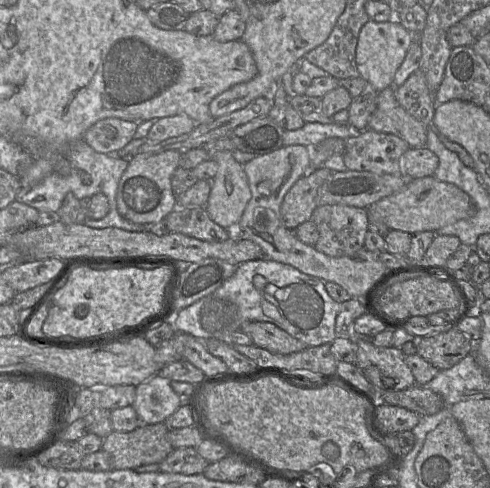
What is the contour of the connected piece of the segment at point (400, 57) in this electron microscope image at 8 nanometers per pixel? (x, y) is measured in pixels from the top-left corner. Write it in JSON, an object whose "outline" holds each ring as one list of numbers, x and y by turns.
{"outline":[[395,18,386,22,369,20,361,29,357,41,355,60,360,76,377,92,393,86,396,71,402,64,413,36]]}

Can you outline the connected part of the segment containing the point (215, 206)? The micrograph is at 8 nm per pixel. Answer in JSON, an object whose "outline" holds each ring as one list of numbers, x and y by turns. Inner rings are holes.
{"outline":[[231,151,212,152,218,164,215,177,210,182,211,191,205,209,210,218,225,229,233,229,240,221,243,212,251,199,251,190,243,165,237,162]]}

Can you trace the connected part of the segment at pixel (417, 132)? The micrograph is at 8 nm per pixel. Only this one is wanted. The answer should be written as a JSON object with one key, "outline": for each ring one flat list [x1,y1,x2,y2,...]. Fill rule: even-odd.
{"outline":[[400,105,388,111,376,109,369,119,368,129,393,134,413,148,426,148,428,127]]}

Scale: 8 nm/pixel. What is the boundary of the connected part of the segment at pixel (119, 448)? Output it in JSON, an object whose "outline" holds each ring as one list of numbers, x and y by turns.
{"outline":[[165,422,141,424,130,432,112,431,102,439,101,449,111,456,115,470,136,469,162,462,173,449]]}

